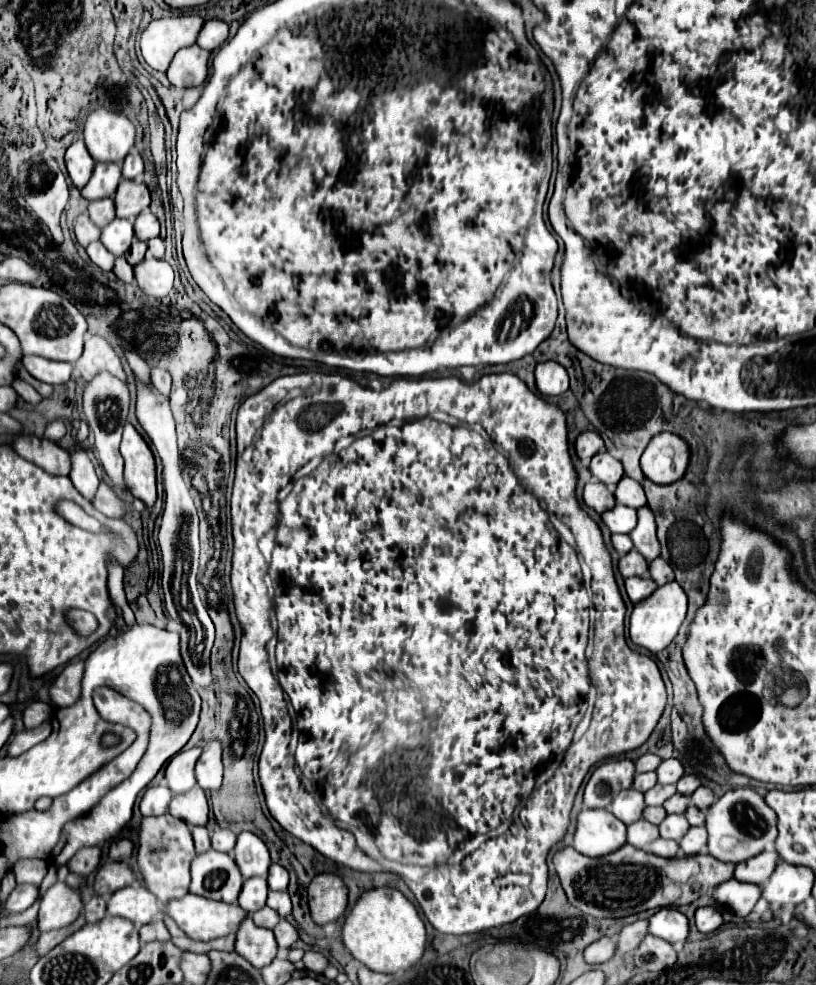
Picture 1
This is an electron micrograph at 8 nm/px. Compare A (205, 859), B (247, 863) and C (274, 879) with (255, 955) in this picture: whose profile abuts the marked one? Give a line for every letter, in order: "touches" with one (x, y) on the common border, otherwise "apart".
A: apart
B: apart
C: apart

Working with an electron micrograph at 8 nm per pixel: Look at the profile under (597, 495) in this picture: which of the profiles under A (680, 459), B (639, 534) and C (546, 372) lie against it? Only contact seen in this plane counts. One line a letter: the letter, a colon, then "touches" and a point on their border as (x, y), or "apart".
A: apart
B: apart
C: apart

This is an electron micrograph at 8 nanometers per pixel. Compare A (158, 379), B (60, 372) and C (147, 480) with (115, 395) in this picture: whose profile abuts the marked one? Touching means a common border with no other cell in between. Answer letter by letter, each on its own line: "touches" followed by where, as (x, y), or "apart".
A: apart
B: apart
C: touches (122, 457)

